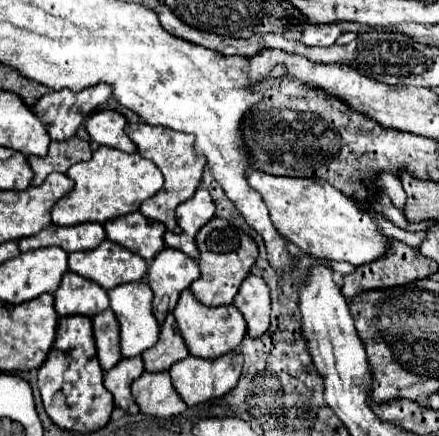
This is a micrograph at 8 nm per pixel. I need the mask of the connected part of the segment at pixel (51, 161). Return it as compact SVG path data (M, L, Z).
M69 138L67 142L51 142L49 152L45 156L29 156L29 164L33 170L31 184L39 186L51 172L67 172L69 166L89 160L93 154L91 144L81 138Z

